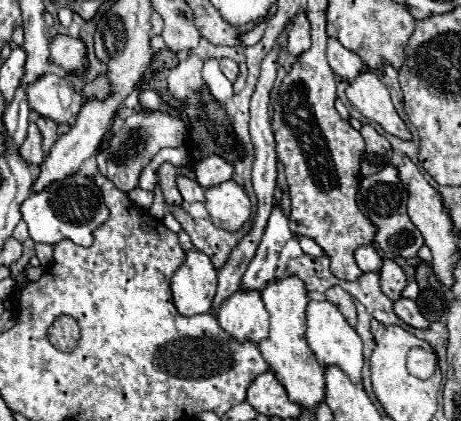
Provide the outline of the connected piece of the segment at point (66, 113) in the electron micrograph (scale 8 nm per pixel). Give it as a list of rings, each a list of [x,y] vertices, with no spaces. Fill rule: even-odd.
[[[53,73],[37,77],[27,85],[25,93],[31,111],[53,119],[55,123],[73,125],[83,103],[83,97],[73,91],[73,85],[65,77],[57,77]]]

